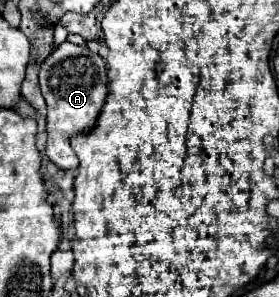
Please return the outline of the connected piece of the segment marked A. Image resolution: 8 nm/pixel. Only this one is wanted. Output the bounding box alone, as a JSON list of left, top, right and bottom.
[40,41,108,171]

